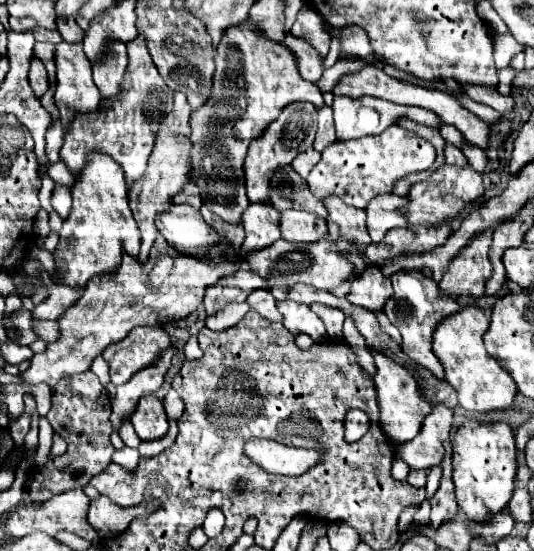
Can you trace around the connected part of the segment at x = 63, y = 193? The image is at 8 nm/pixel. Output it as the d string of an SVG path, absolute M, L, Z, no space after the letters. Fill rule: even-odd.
M55 186L53 196L51 196L51 204L53 204L55 212L65 220L69 216L69 210L71 210L71 190L69 190L69 186Z

